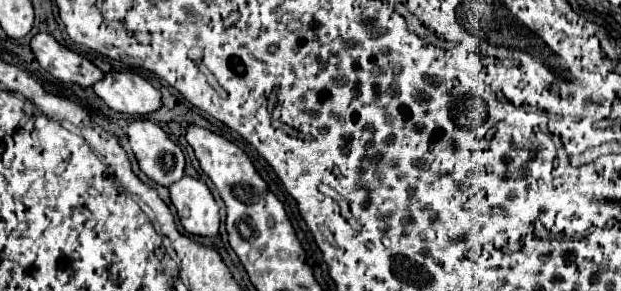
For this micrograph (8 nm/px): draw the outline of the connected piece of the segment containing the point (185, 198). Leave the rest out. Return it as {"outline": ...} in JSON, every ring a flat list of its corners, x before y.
{"outline":[[182,177,180,183,174,183,170,187,170,197,184,231,200,237,218,235,220,207,204,181]]}

